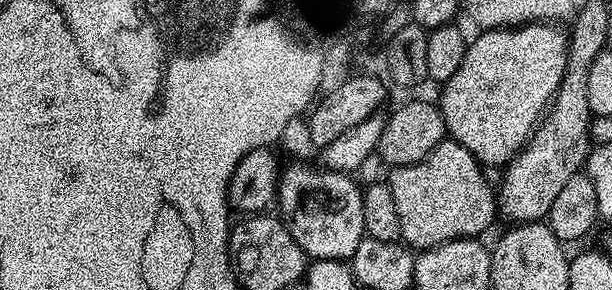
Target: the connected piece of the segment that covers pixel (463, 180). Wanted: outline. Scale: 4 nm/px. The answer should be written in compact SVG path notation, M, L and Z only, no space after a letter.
M445 139L434 147L434 151L426 159L422 159L413 165L397 165L387 174L386 180L394 195L394 204L398 210L398 223L402 223L400 232L403 244L416 251L433 249L435 245L441 245L447 241L456 241L459 237L473 239L481 236L480 232L498 217L498 197L494 192L494 186L483 177L483 168L476 156L462 143L451 139Z

